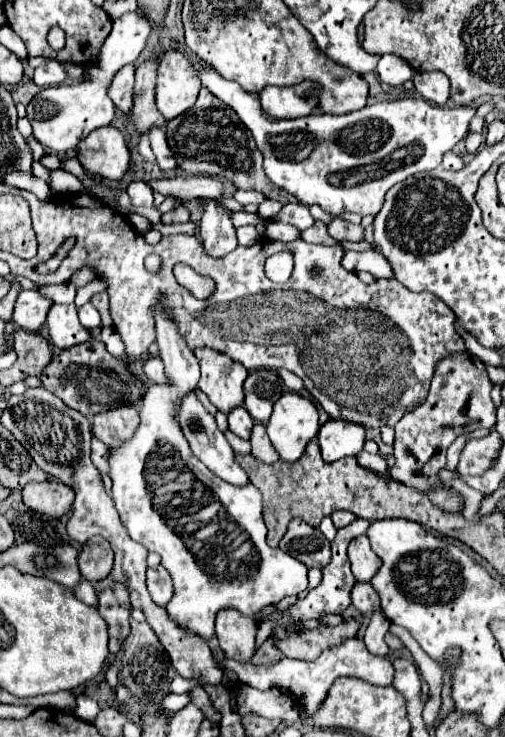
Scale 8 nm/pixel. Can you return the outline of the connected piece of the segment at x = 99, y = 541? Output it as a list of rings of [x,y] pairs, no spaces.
[[[92,537],[82,547],[82,553],[78,557],[80,573],[90,583],[106,579],[112,571],[112,561],[114,561],[114,553],[110,549],[110,543],[102,537]]]

